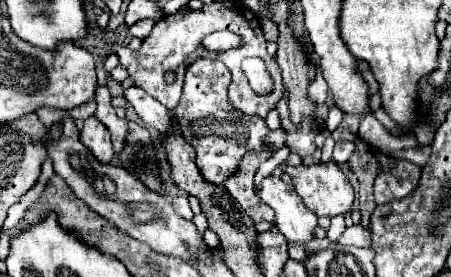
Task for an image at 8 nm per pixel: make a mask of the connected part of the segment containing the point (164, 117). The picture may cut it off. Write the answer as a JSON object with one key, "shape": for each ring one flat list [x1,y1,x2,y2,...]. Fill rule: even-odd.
{"shape":[[136,86,126,88,124,98,150,128,154,128,156,132,168,132,172,112,168,108,164,108,158,100,154,100,142,88,136,88]]}

